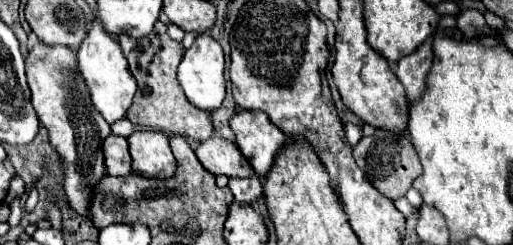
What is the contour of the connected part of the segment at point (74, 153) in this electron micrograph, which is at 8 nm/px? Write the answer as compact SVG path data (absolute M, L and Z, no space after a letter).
M37 42L25 58L27 84L31 90L31 102L37 110L41 124L49 130L53 148L63 158L65 168L65 194L71 208L85 220L89 220L89 202L95 182L105 174L103 166L103 140L111 134L109 124L93 108L89 88L77 68L77 54L65 46L49 46Z

